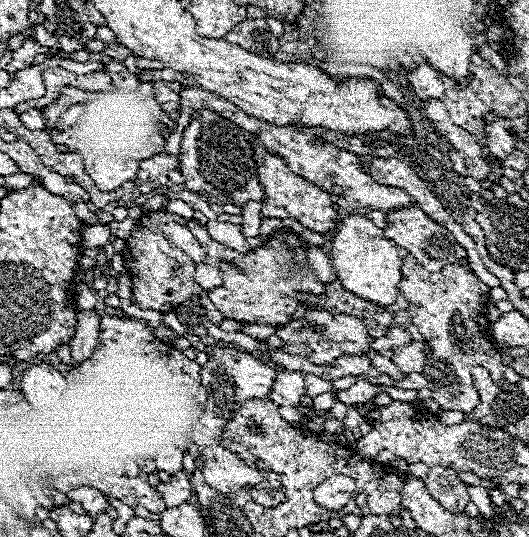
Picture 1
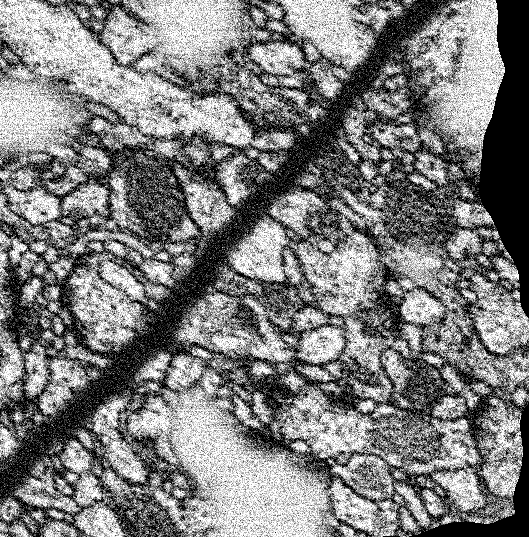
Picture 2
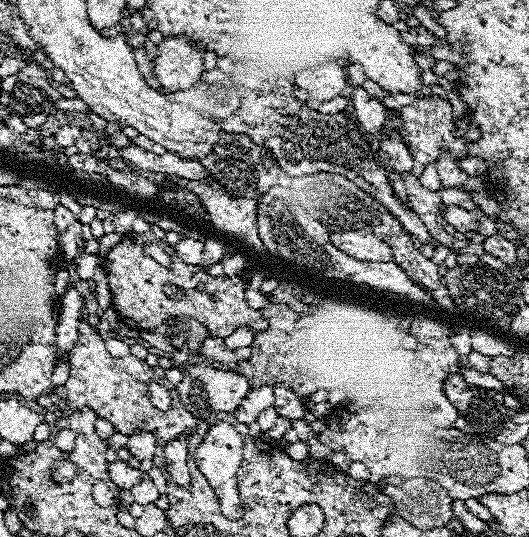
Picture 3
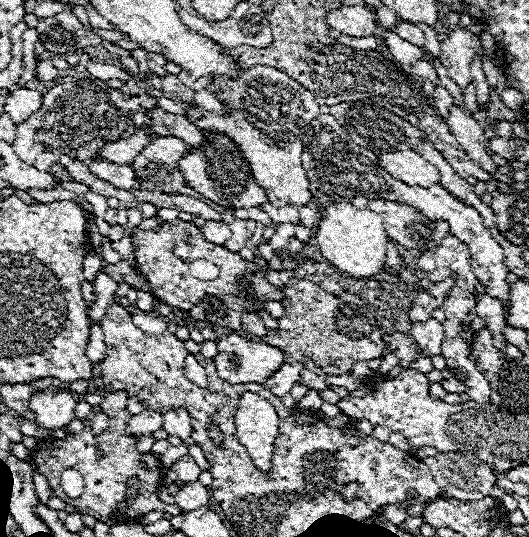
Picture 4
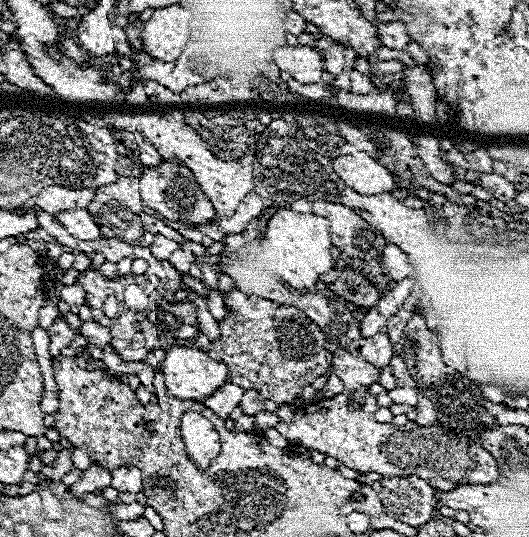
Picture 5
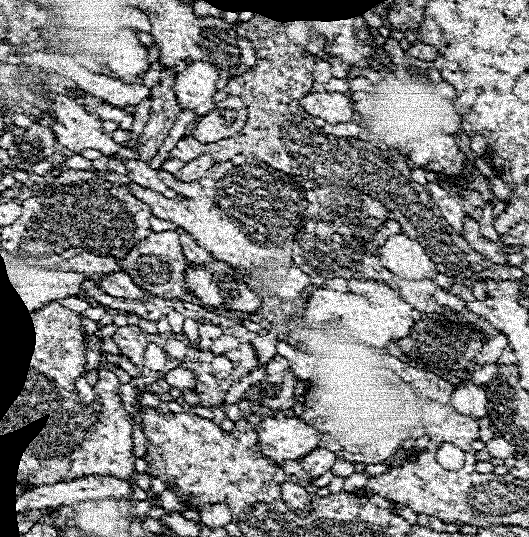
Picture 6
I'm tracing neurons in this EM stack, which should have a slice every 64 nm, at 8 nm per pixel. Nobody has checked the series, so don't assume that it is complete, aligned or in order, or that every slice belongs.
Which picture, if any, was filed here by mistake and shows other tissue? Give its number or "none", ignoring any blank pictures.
none

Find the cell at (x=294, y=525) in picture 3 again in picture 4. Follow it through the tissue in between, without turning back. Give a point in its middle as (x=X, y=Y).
(x=350, y=492)

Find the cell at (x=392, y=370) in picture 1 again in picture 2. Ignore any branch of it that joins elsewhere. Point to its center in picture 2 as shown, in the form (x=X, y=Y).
(x=228, y=326)

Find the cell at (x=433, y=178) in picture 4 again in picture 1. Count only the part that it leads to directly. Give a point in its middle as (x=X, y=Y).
(x=391, y=172)

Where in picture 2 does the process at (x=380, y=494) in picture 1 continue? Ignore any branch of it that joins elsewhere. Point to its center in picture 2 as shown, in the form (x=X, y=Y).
(x=170, y=533)

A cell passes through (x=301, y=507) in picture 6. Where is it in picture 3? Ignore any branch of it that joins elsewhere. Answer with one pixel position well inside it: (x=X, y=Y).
(x=218, y=458)

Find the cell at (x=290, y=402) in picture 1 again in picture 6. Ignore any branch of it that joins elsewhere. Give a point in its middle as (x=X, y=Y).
(x=319, y=462)

